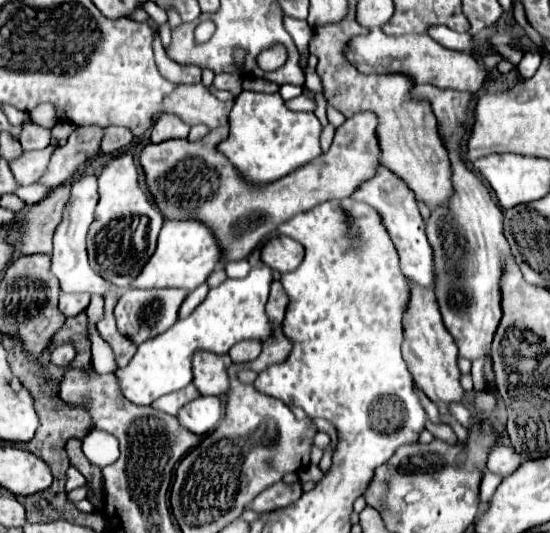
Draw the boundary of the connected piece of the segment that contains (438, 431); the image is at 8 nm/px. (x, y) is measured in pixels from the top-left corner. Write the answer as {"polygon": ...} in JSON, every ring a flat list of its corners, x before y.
{"polygon":[[427,421,427,423,425,423,425,429,427,429,427,431,431,431,435,437,447,441,447,443,451,445,455,445,458,440,452,428,447,424,437,425,437,423]]}

